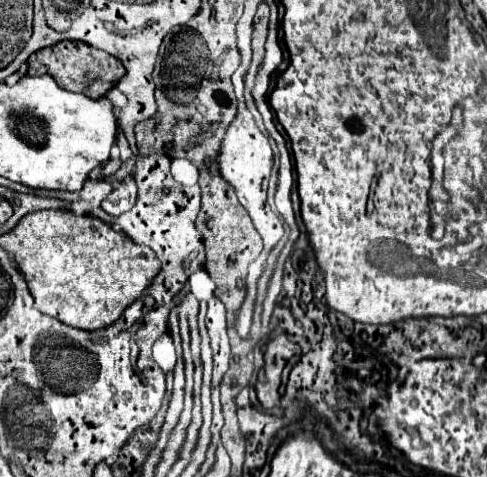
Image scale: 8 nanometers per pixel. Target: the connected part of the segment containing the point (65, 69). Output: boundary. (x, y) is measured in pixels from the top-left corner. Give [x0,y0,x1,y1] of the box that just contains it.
[28,41,126,99]

